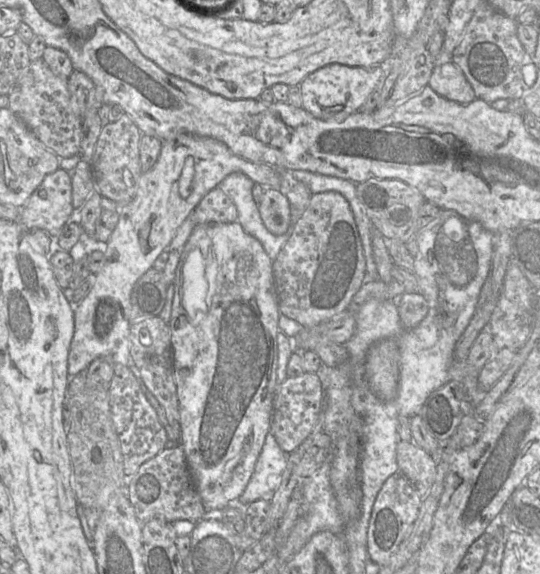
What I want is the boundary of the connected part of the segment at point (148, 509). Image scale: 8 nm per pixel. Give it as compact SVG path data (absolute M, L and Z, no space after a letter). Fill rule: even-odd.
M181 445L164 448L144 462L135 475L128 478L128 498L141 524L159 517L174 523L177 520L199 522L206 509L193 483Z

